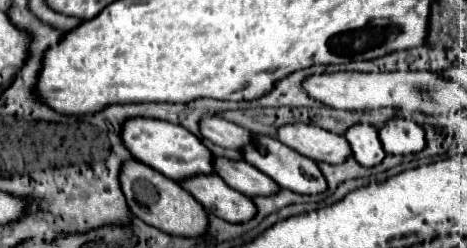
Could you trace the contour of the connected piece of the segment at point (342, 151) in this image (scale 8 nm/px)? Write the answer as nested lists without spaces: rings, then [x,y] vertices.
[[[295,123],[281,127],[277,139],[317,163],[341,165],[351,155],[351,147],[345,137],[329,133],[315,125]]]

